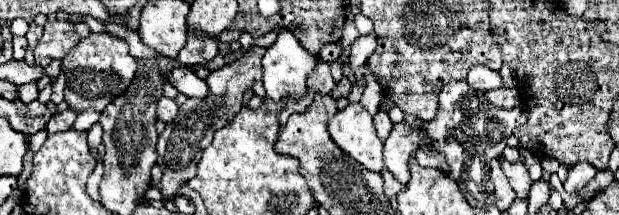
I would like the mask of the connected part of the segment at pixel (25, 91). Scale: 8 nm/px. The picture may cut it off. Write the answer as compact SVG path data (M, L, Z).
M30 82L30 84L22 84L18 88L18 96L22 102L32 102L38 98L38 90L36 90L36 82Z

